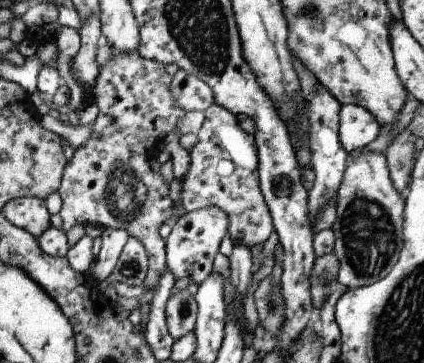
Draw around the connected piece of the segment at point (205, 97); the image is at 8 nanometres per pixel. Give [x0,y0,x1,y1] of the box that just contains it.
[172,69,216,112]

